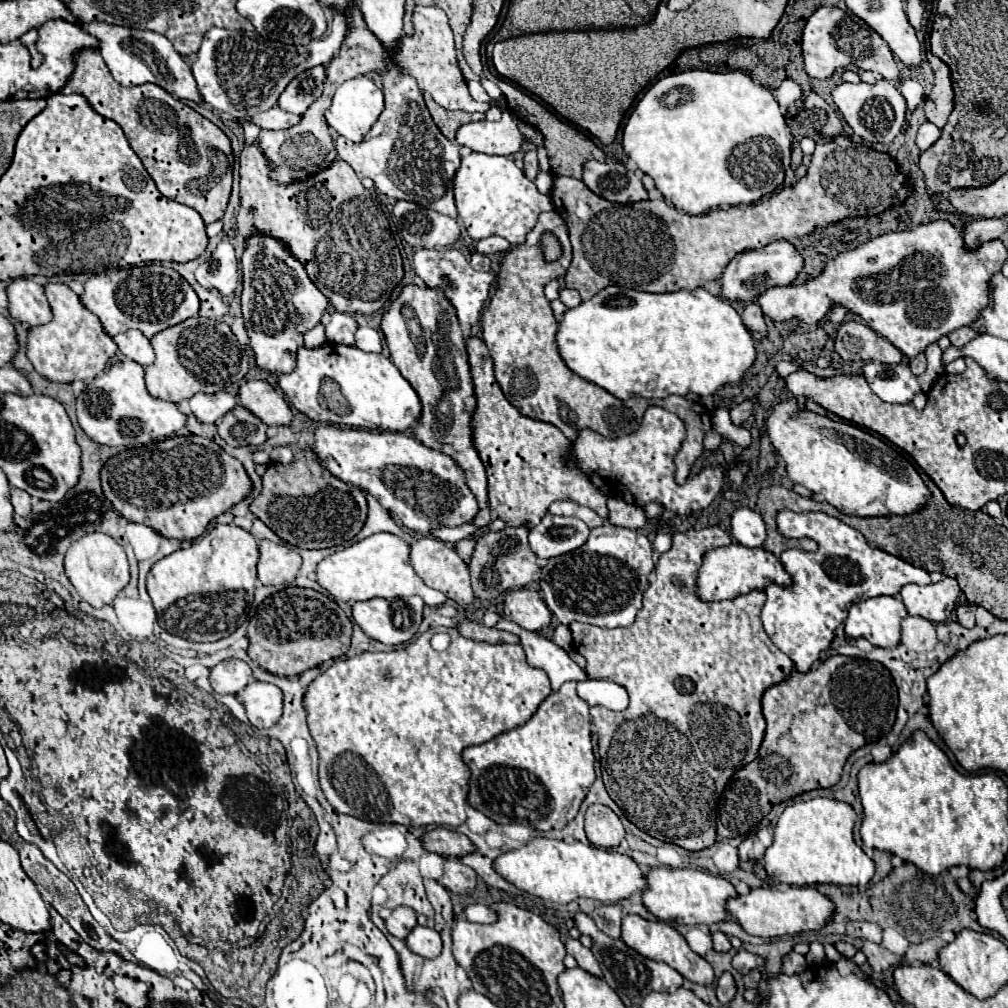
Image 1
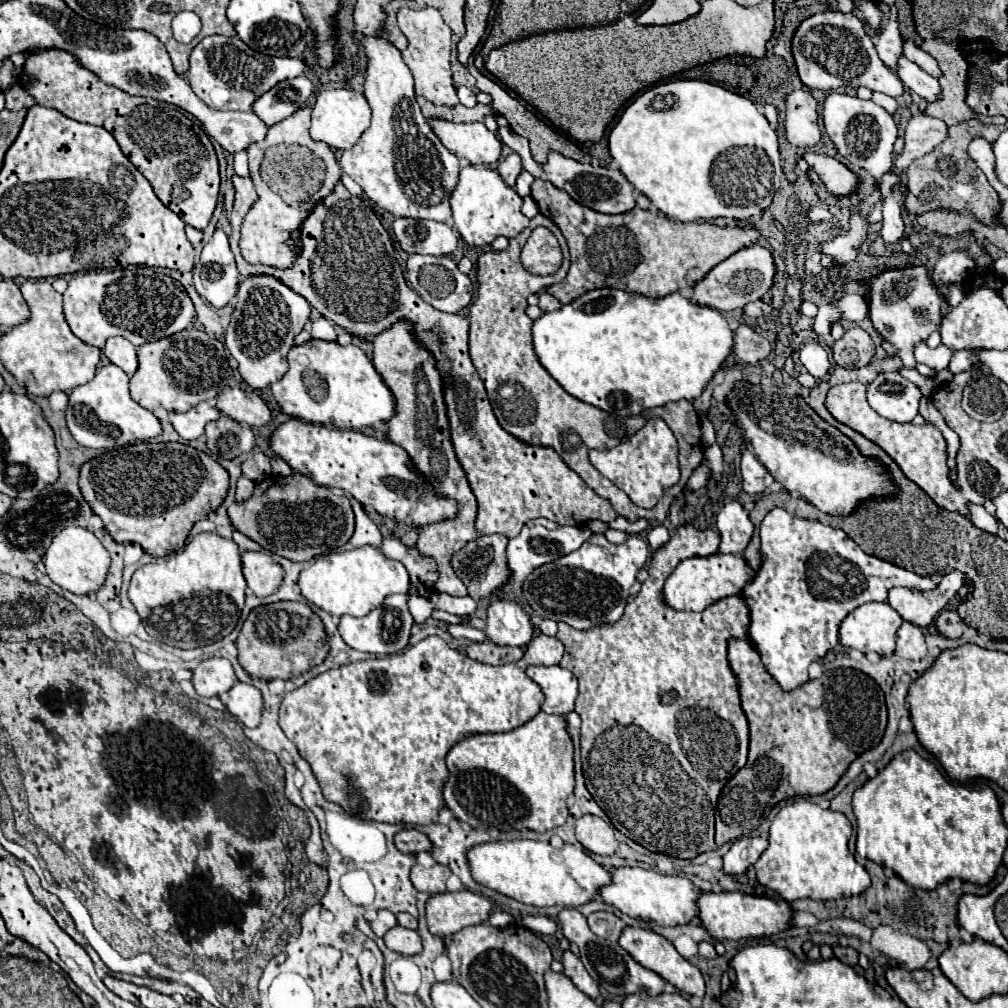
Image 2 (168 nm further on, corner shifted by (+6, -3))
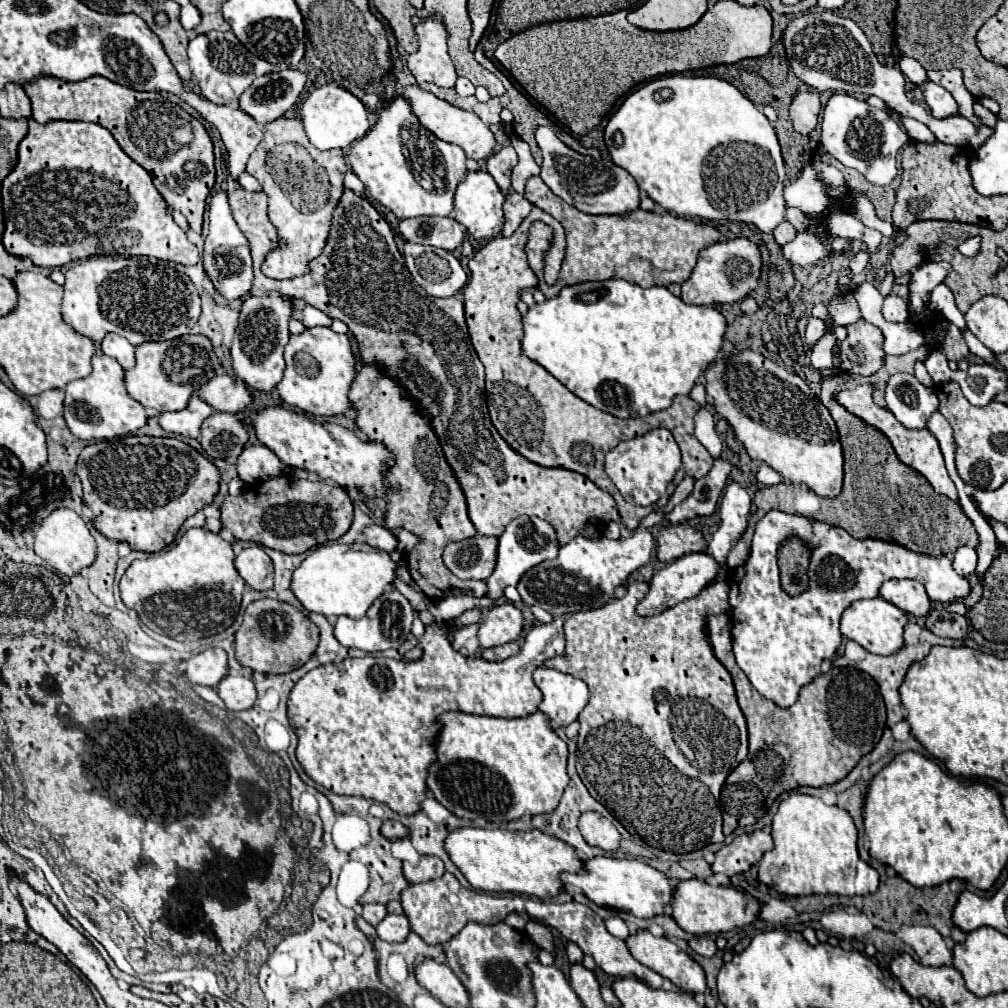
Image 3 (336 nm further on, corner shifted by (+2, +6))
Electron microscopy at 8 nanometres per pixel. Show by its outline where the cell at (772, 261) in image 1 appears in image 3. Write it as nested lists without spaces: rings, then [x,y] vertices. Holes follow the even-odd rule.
[[[740,237],[714,243],[700,251],[698,263],[688,281],[682,283],[682,299],[690,305],[712,305],[712,303],[734,303],[744,299],[758,287],[762,271],[762,255],[754,241]]]

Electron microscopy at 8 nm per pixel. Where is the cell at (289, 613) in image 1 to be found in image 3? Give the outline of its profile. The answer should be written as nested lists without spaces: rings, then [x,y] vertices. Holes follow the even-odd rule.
[[[258,599],[246,607],[244,621],[236,631],[236,657],[244,667],[260,673],[290,673],[302,667],[316,651],[320,629],[292,603]]]

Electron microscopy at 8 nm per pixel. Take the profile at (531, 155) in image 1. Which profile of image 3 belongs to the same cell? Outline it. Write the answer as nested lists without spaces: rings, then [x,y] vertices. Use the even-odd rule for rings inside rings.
[[[502,147],[498,153],[488,157],[488,173],[496,179],[498,187],[508,195],[512,183],[510,183],[510,173],[518,163],[518,155],[512,147]]]

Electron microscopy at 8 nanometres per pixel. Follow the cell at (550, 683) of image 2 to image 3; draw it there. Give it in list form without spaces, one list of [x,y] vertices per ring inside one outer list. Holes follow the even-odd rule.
[[[542,665],[534,671],[534,681],[544,695],[538,709],[558,725],[570,725],[588,703],[588,685],[578,677]]]

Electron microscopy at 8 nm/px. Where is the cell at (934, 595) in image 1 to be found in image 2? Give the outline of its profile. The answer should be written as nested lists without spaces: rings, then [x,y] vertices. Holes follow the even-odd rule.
[[[960,570],[948,572],[940,586],[930,592],[918,592],[910,588],[892,588],[888,592],[888,604],[902,616],[902,620],[912,622],[920,628],[926,628],[934,622],[940,610],[948,604],[950,598],[966,584],[966,576]]]

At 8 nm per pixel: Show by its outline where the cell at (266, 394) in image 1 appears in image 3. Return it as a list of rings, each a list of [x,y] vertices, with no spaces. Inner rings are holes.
[[[226,373],[216,375],[198,391],[198,395],[216,411],[226,411],[226,413],[238,413],[246,411],[254,397],[250,395],[248,387],[244,381],[232,379]]]

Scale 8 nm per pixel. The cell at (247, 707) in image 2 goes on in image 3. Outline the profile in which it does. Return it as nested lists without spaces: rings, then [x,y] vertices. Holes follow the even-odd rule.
[[[228,675],[218,685],[218,695],[226,703],[226,709],[236,713],[250,709],[258,697],[254,681],[244,675]]]

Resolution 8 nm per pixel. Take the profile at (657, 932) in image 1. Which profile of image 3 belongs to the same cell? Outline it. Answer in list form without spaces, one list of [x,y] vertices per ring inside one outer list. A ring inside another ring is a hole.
[[[640,929],[626,939],[626,945],[628,945],[628,949],[636,961],[654,969],[662,977],[670,979],[678,989],[688,991],[688,993],[704,993],[706,991],[706,977],[704,977],[704,969],[700,967],[700,963],[696,963],[686,951],[682,951],[668,937],[654,937],[650,931]]]

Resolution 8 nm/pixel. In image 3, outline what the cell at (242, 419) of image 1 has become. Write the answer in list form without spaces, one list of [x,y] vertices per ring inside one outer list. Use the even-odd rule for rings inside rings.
[[[216,411],[202,423],[200,443],[212,459],[238,457],[248,443],[248,429],[236,415]]]

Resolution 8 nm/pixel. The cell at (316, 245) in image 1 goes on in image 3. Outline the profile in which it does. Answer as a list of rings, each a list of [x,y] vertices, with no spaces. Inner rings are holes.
[[[238,187],[238,191],[230,193],[228,203],[252,251],[254,281],[250,293],[264,295],[264,291],[280,291],[280,295],[284,297],[290,299],[300,297],[308,305],[318,307],[320,311],[330,315],[332,319],[344,321],[358,341],[362,361],[372,363],[372,359],[380,359],[380,363],[384,363],[384,367],[388,367],[388,371],[392,371],[392,375],[396,375],[396,379],[400,379],[400,383],[404,383],[404,387],[412,391],[412,399],[420,399],[420,403],[428,407],[428,415],[432,415],[432,427],[436,427],[436,435],[440,435],[440,445],[444,447],[446,459],[448,463],[452,463],[452,469],[456,471],[456,477],[464,487],[464,495],[468,499],[468,517],[472,519],[478,535],[500,537],[506,525],[518,515],[536,515],[548,519],[556,527],[560,545],[566,545],[576,535],[588,535],[588,537],[602,535],[606,523],[616,521],[620,517],[614,497],[596,487],[596,483],[592,483],[588,477],[564,467],[542,467],[538,463],[532,463],[518,451],[514,451],[500,437],[488,415],[486,393],[484,393],[484,365],[480,363],[470,343],[462,299],[458,297],[436,299],[426,295],[426,291],[412,279],[410,271],[404,267],[406,261],[396,249],[390,225],[372,207],[368,199],[356,195],[350,189],[344,189],[332,215],[332,227],[326,247],[316,259],[312,259],[312,263],[308,263],[310,273],[301,278],[284,279],[284,281],[270,279],[260,271],[260,263],[264,255],[272,249],[272,241],[276,239],[276,229],[266,217],[266,207],[268,207],[266,193],[246,191],[244,187]]]

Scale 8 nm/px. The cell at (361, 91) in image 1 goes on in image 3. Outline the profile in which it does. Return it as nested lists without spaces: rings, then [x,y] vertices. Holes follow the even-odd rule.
[[[334,83],[322,85],[308,95],[308,99],[302,103],[302,121],[310,143],[318,149],[344,149],[352,141],[364,137],[370,129],[368,109],[364,103],[348,89]]]

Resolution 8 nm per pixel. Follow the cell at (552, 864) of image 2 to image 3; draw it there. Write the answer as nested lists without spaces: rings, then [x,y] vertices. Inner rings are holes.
[[[464,827],[452,831],[446,839],[448,855],[452,855],[454,865],[464,873],[464,877],[470,881],[474,889],[480,891],[494,891],[494,893],[522,893],[530,897],[556,897],[562,893],[564,885],[560,881],[560,873],[586,873],[584,861],[576,855],[576,849],[562,839],[556,839],[552,835],[544,835],[542,831],[530,829],[530,831],[508,831],[508,829],[478,829],[478,827]]]

